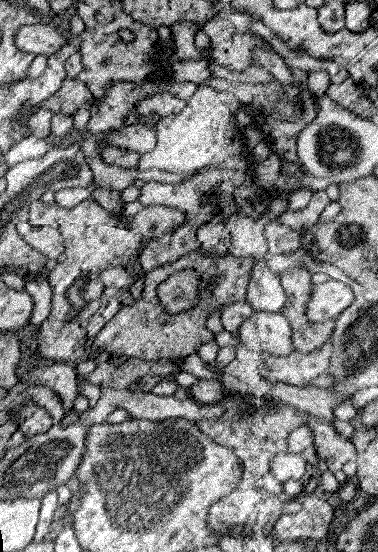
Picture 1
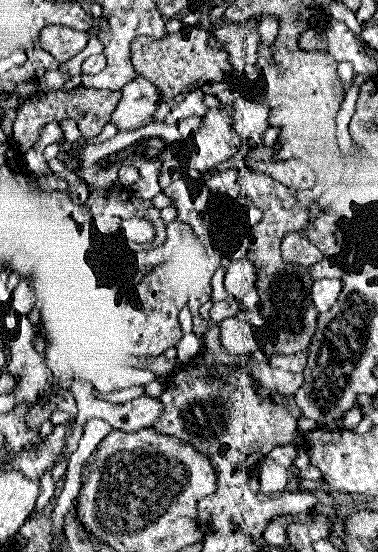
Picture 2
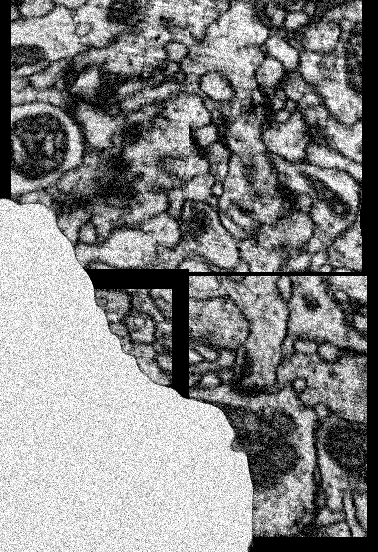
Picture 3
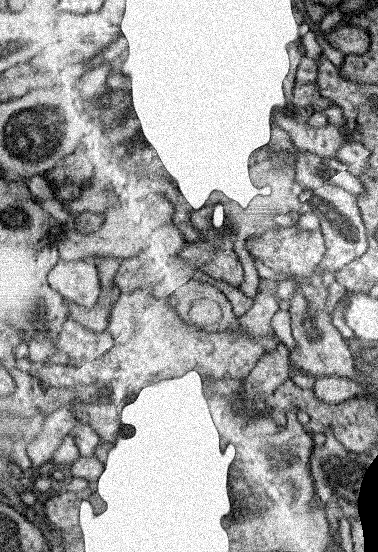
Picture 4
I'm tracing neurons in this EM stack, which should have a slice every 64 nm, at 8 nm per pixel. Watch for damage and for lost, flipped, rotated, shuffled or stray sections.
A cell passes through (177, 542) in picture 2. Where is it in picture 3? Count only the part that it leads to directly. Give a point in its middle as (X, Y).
(253, 454)

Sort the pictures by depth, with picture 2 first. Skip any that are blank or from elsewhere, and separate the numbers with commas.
2, 1, 4, 3

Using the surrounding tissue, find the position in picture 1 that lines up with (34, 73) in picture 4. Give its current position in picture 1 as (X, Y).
(339, 89)

